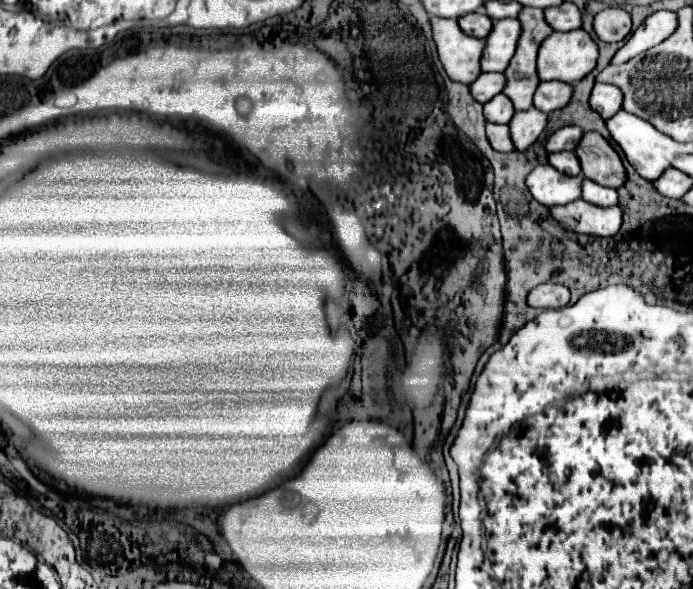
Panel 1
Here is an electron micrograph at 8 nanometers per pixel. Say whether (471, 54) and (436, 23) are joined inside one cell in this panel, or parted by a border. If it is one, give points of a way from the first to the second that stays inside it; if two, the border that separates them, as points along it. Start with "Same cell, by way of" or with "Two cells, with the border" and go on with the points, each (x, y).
Same cell, by way of (454, 43)

